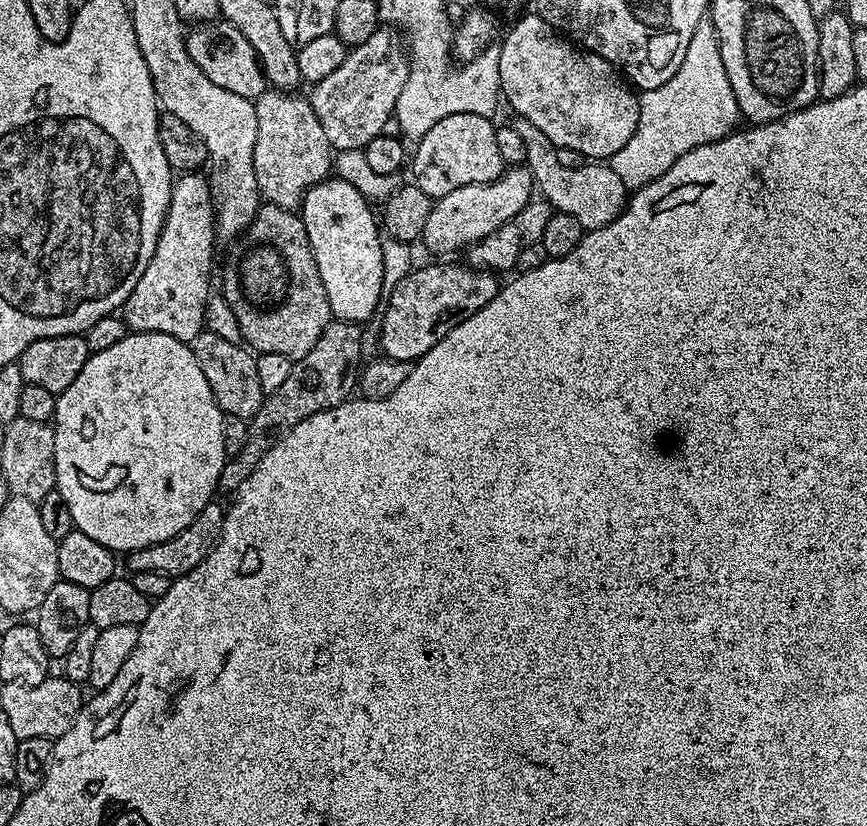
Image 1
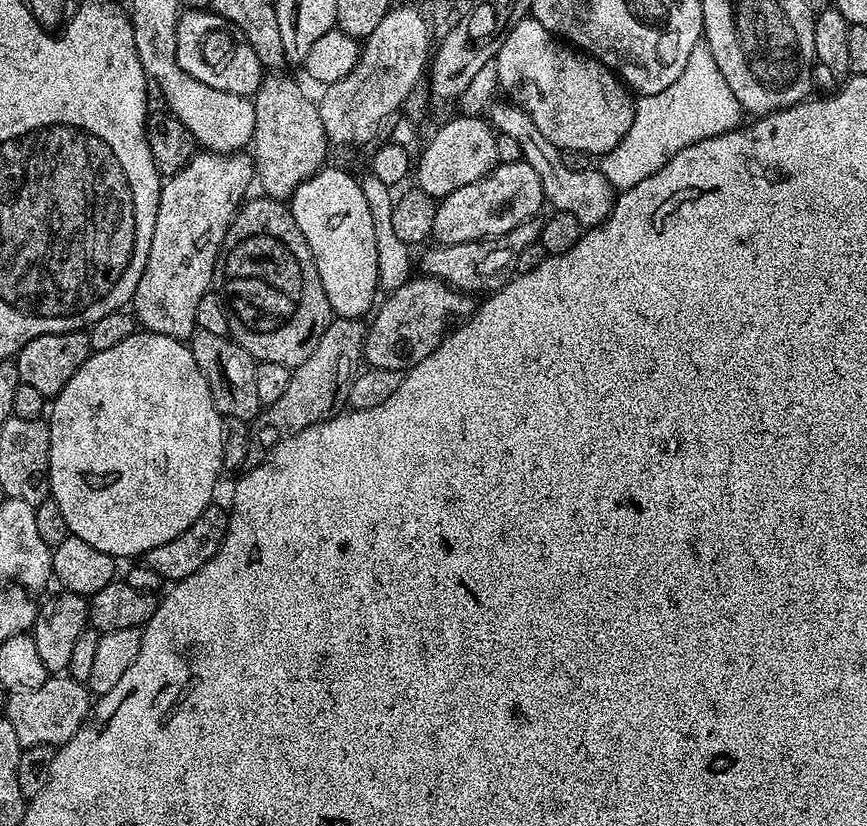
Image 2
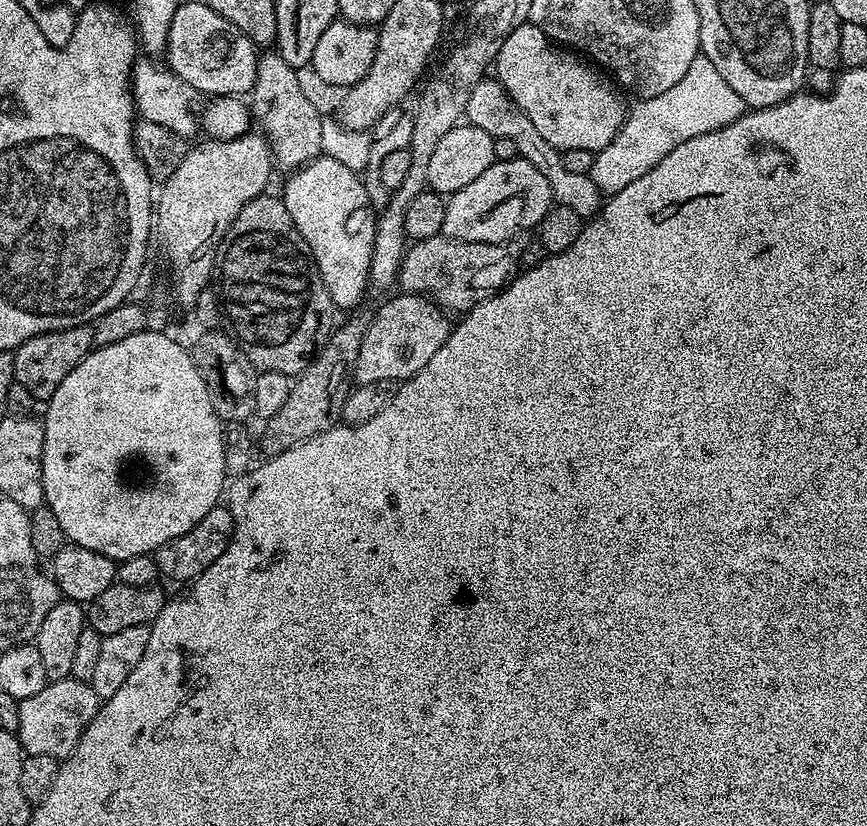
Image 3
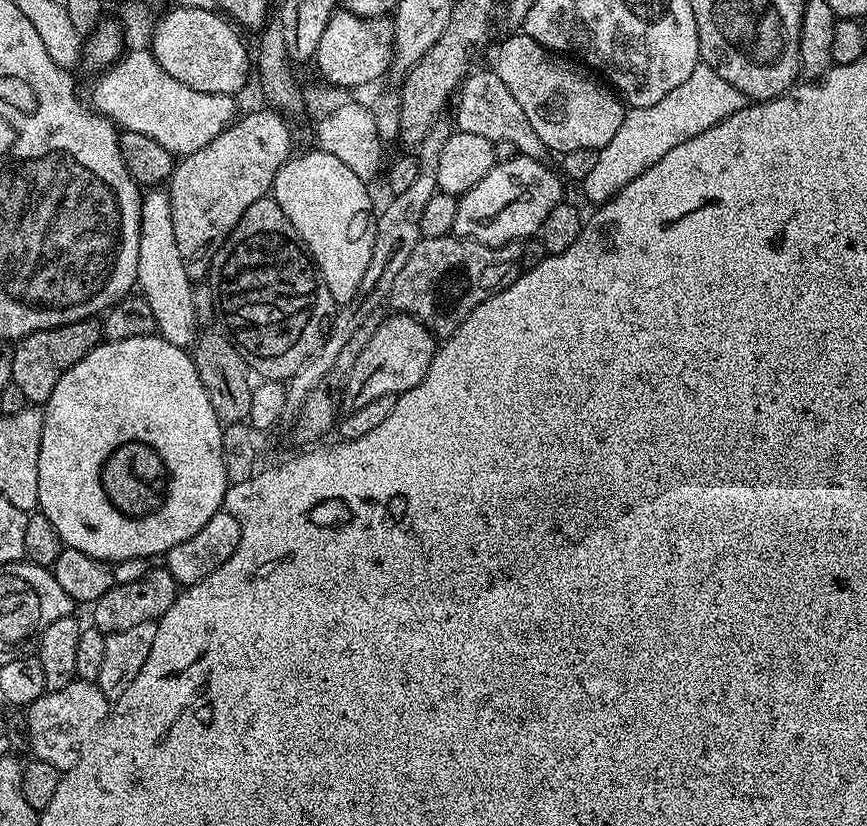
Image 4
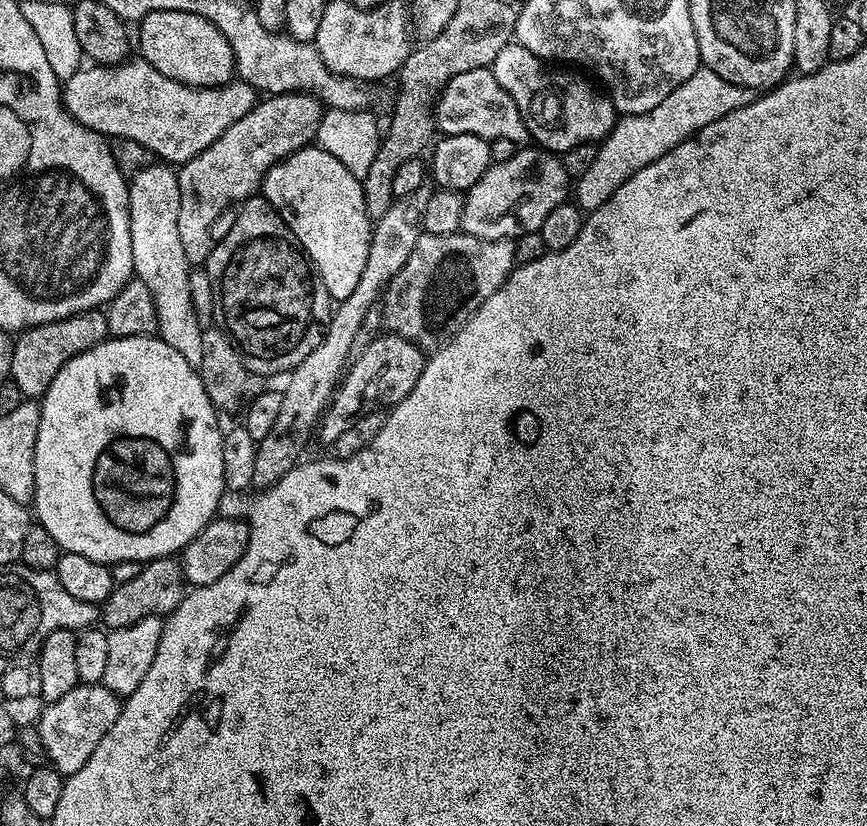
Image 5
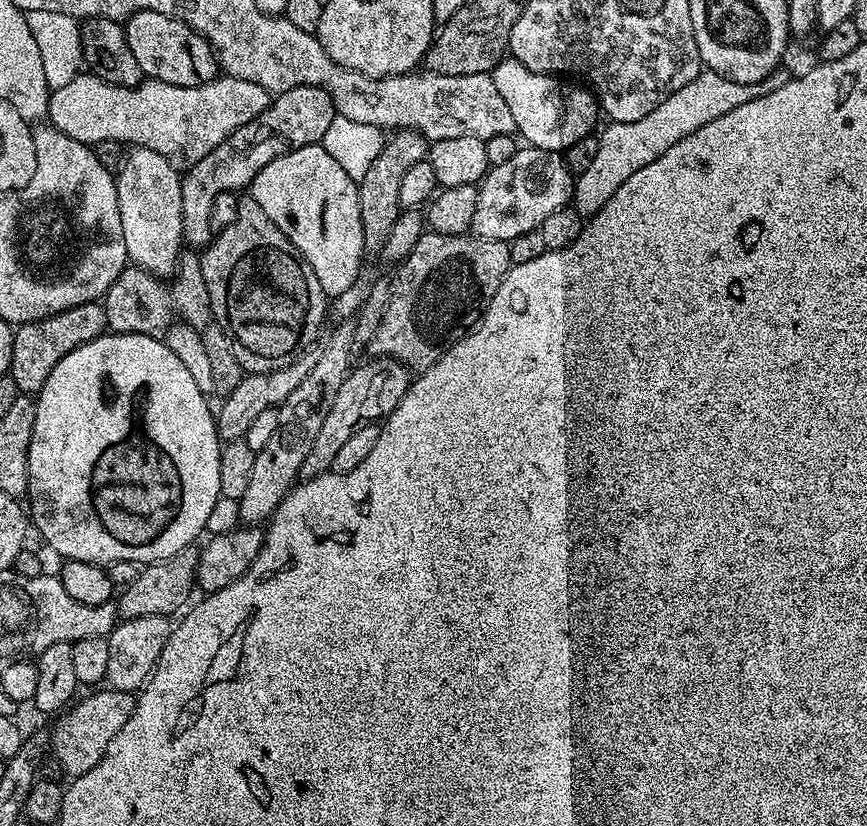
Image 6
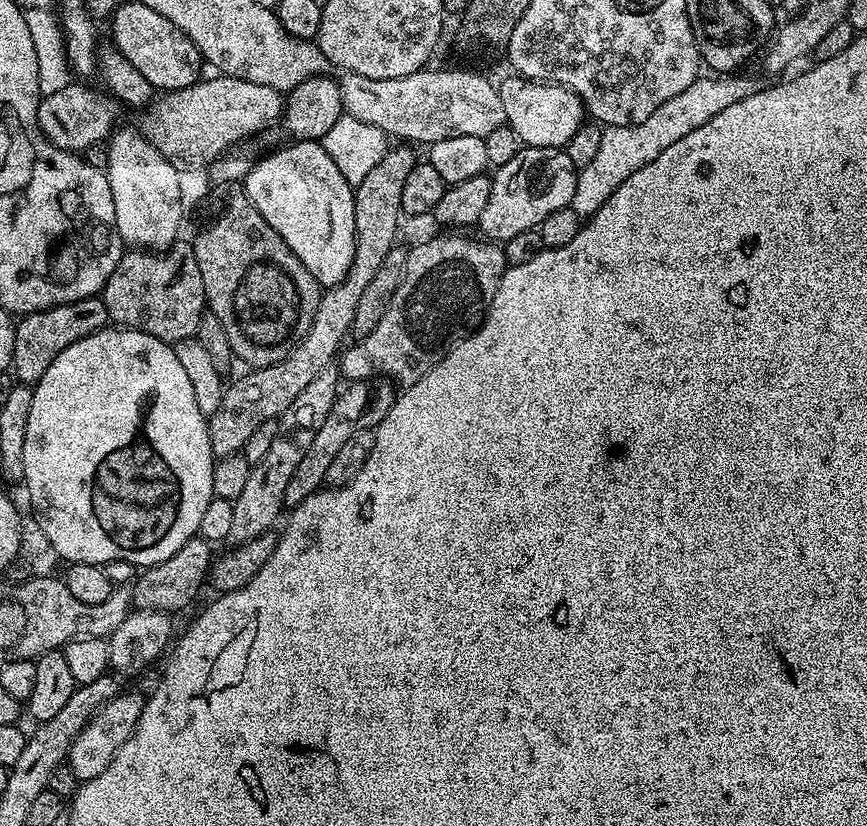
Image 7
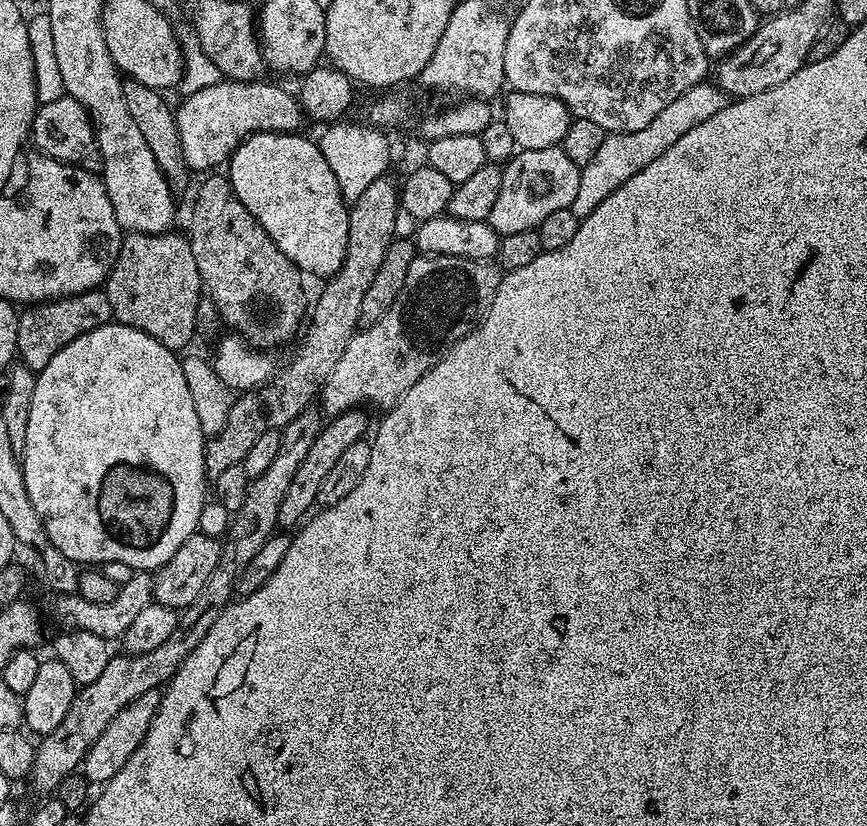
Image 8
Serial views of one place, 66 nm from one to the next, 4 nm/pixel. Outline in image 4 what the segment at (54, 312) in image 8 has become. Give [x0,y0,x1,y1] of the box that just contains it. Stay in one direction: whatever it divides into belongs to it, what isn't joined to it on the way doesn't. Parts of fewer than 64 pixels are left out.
[12,318,104,406]

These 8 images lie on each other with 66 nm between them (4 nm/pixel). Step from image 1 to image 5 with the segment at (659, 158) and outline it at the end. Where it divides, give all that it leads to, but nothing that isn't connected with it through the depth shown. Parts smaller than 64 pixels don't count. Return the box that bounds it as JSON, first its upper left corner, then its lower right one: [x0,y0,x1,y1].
[574,67,757,214]

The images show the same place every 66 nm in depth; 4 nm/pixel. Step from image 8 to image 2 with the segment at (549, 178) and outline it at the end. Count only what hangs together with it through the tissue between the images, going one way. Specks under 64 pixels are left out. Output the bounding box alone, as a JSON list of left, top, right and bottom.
[432,159,545,245]

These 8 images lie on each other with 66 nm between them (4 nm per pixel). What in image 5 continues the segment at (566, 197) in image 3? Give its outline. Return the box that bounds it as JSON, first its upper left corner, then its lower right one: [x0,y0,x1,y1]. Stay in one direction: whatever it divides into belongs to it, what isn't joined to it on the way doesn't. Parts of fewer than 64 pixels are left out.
[434,68,530,146]

